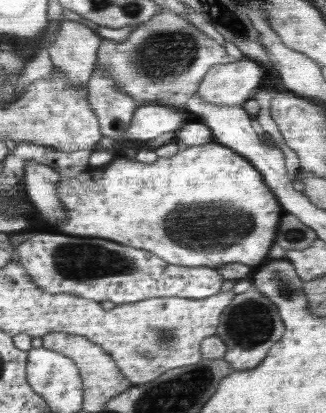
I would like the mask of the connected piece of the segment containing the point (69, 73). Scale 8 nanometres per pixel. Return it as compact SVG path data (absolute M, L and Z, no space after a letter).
M64 20L48 52L53 66L67 76L69 85L87 88L101 43L102 38L92 28Z

